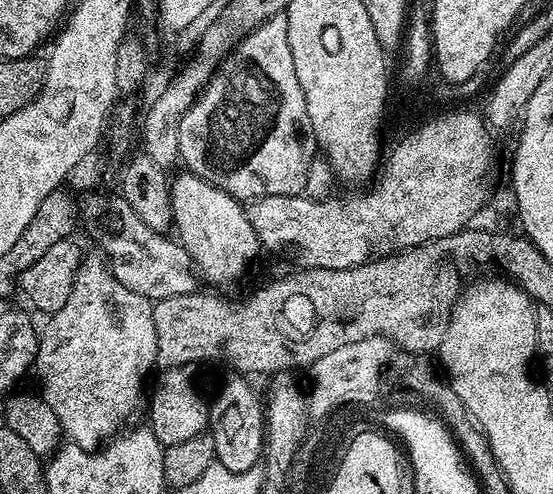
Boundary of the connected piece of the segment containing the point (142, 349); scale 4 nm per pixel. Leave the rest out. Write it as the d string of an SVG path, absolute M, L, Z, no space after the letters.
M92 253L81 260L80 265L76 268L76 278L72 284L70 295L66 299L66 303L62 303L62 307L54 314L47 318L48 326L42 329L38 337L36 347L36 360L34 362L34 373L40 376L40 389L44 402L48 404L54 411L54 415L60 420L61 430L66 434L67 440L71 444L82 447L89 451L96 451L101 448L109 439L117 436L121 432L124 420L135 411L140 405L140 400L145 400L146 389L144 393L144 380L148 377L152 365L157 364L156 360L156 336L154 335L154 315L152 314L153 302L147 297L138 295L134 291L130 291L130 287L126 287L120 278L112 274L111 268L103 256L100 257L96 253Z

